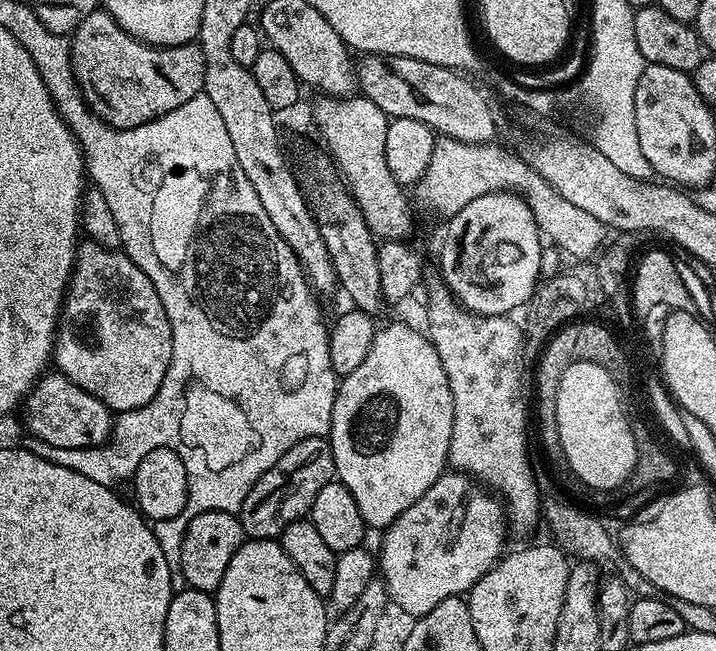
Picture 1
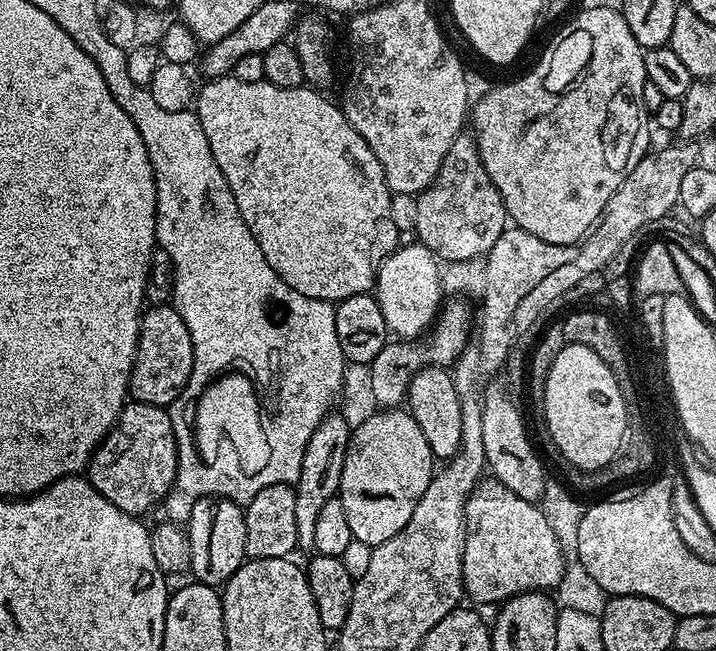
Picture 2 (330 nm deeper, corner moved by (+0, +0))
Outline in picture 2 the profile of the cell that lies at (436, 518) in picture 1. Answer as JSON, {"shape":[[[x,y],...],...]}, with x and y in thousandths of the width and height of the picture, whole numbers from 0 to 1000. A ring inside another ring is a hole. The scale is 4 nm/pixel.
{"shape":[[[676,734],[648,773],[648,802],[651,822],[645,851],[645,888],[652,920],[661,929],[697,931],[714,916],[730,909],[765,909],[779,903],[791,871],[789,837],[777,823],[768,803],[758,794],[757,783],[744,770],[723,765],[718,753],[701,747],[701,740],[696,740],[691,734]]]}

